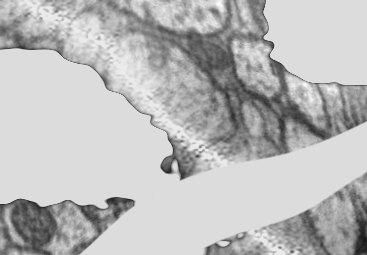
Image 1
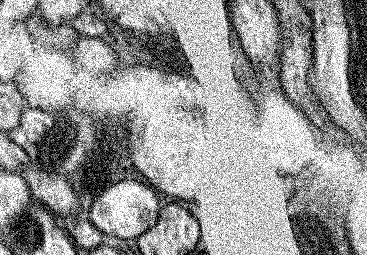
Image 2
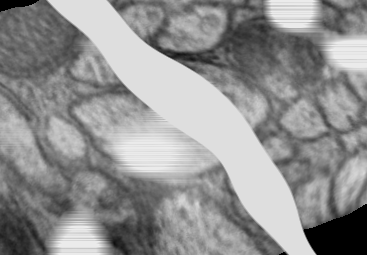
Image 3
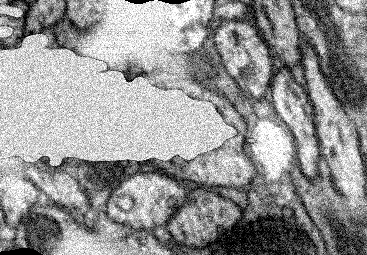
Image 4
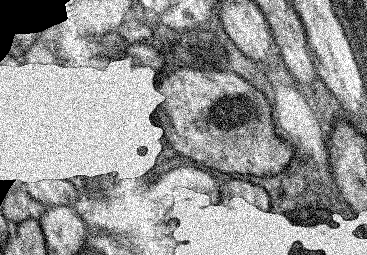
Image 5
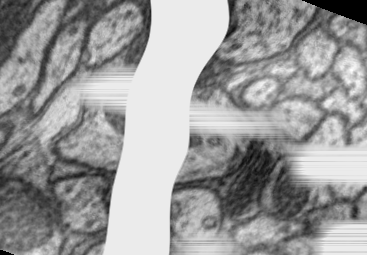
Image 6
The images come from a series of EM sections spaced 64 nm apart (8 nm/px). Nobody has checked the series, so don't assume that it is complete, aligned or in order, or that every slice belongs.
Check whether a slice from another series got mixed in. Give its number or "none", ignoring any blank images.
none

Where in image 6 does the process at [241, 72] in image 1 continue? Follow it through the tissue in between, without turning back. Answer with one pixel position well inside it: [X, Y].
[115, 29]

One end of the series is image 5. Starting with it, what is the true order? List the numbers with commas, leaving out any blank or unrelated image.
5, 2, 6, 4, 3, 1

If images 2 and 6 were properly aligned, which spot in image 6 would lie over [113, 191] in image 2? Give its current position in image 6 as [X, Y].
[212, 205]

